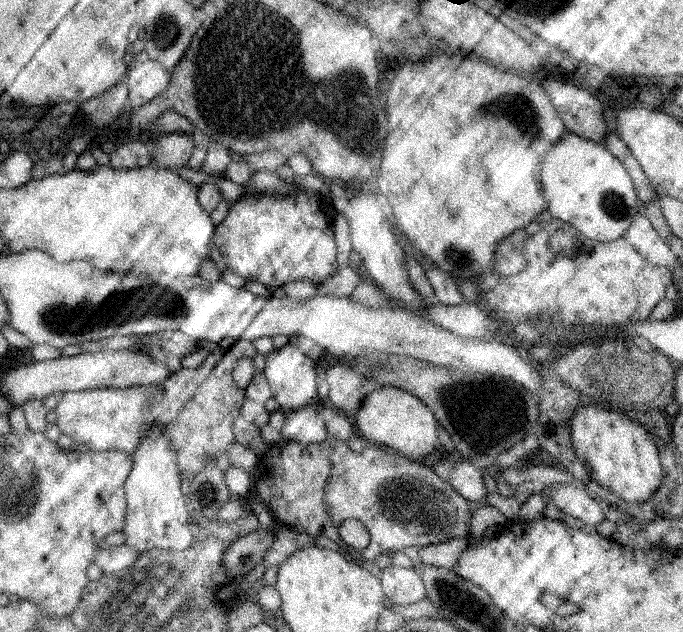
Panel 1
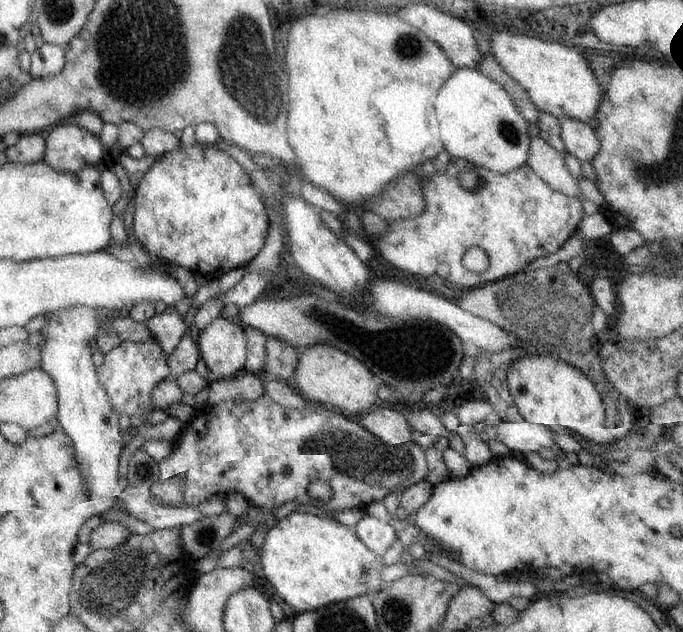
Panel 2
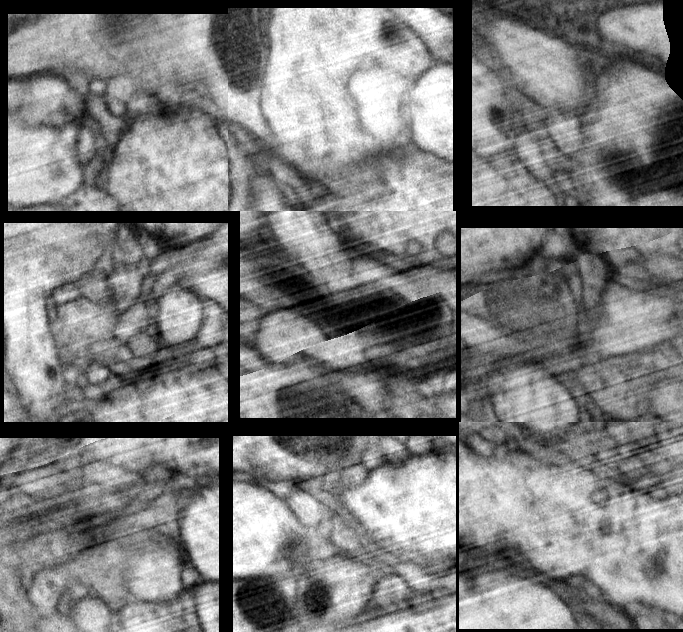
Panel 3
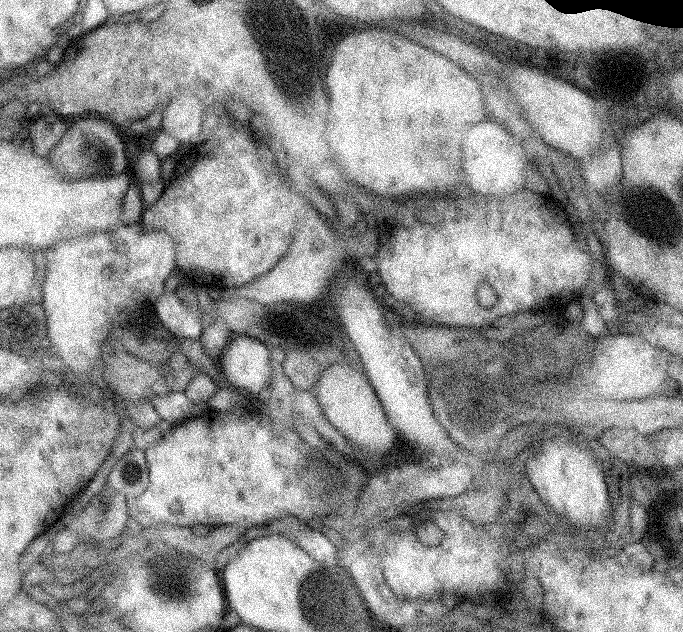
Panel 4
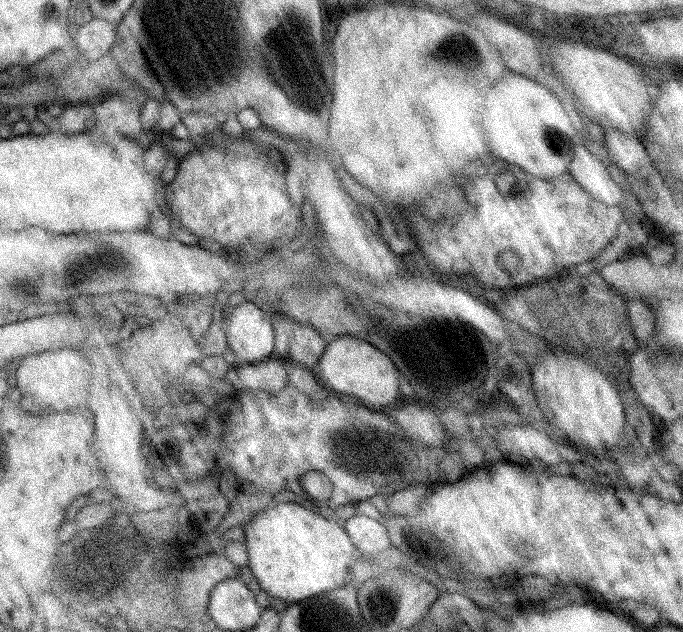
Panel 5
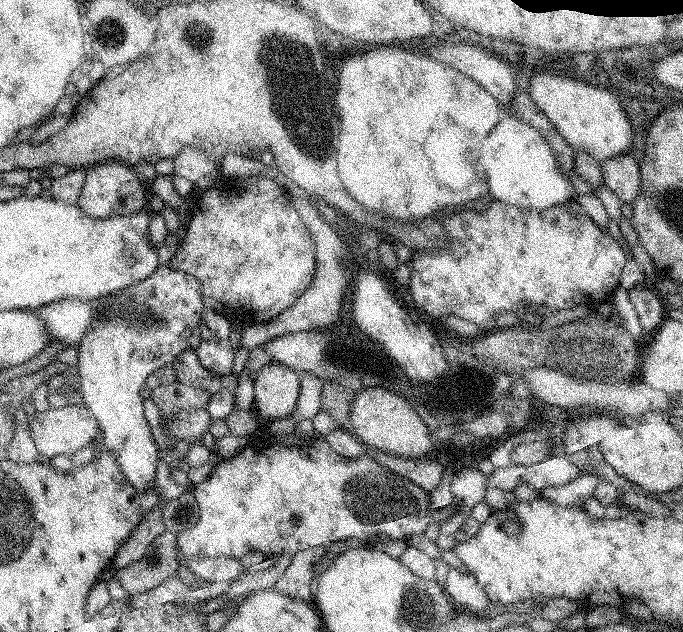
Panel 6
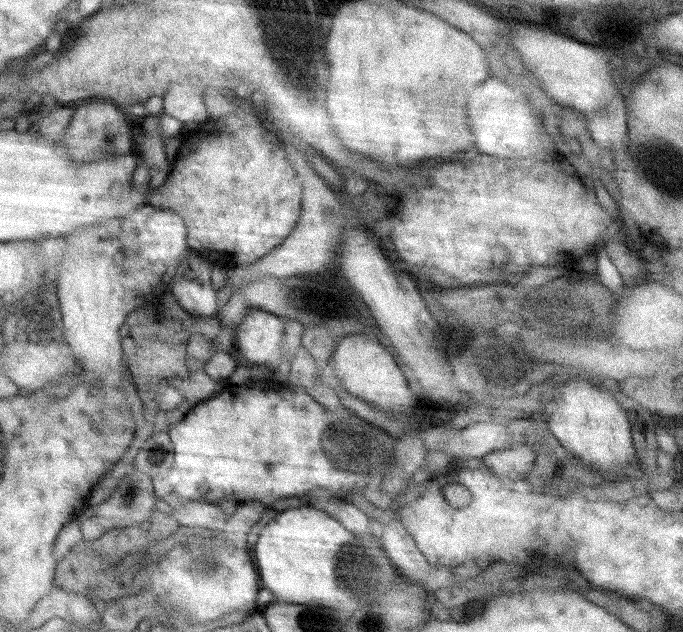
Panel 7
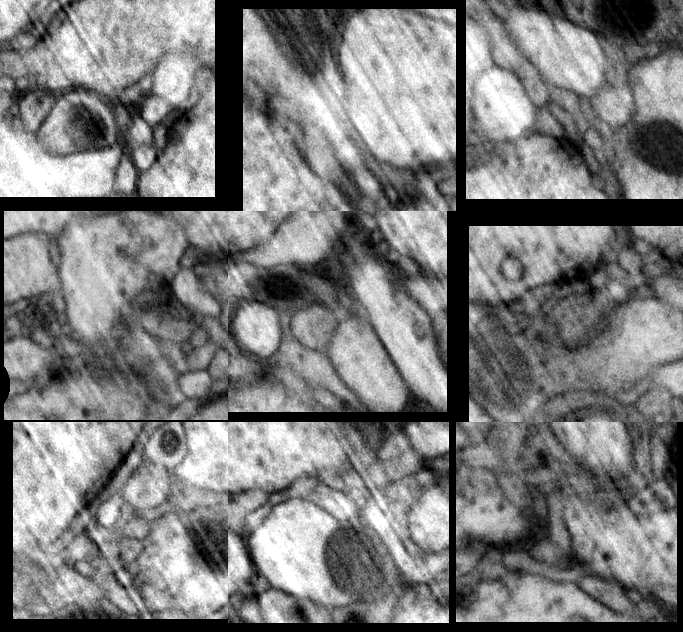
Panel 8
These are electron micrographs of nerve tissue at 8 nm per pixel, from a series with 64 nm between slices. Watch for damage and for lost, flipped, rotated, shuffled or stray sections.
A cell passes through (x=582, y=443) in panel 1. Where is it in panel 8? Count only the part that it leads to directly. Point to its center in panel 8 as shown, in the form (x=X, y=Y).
(x=588, y=428)

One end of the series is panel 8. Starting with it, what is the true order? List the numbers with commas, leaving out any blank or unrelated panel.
8, 4, 7, 6, 3, 2, 5, 1

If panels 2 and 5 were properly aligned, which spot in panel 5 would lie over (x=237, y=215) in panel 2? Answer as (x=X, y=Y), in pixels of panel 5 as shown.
(x=274, y=201)

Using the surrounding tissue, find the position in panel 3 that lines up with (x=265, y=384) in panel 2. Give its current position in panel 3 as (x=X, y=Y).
(x=214, y=356)

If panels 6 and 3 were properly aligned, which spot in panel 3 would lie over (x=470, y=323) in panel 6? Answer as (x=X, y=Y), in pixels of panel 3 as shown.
(x=391, y=254)

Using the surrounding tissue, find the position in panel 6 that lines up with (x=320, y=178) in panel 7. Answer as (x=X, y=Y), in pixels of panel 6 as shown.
(x=333, y=231)

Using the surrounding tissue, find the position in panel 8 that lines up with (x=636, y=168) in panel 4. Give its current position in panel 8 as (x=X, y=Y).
(x=650, y=105)

